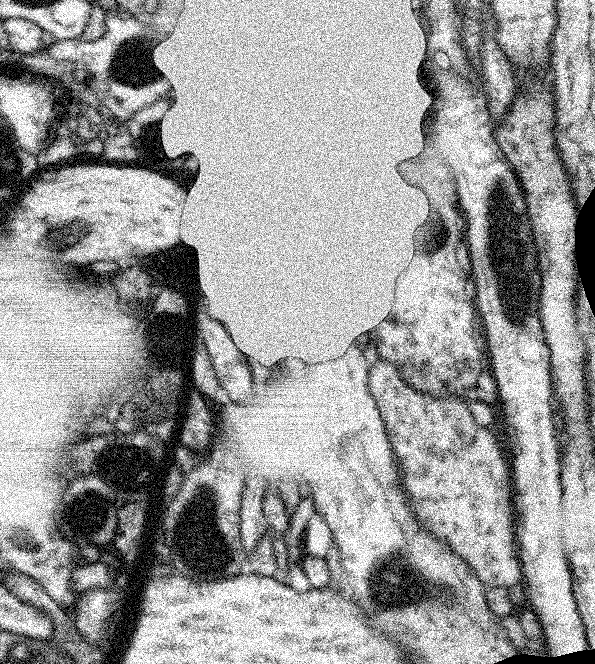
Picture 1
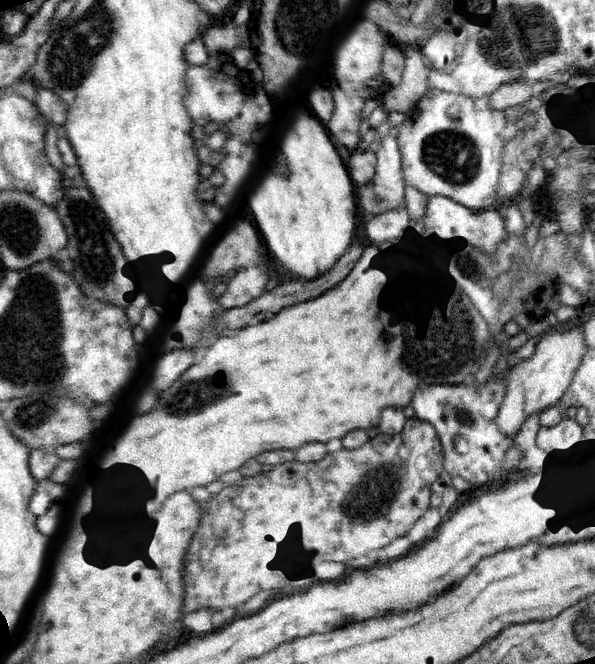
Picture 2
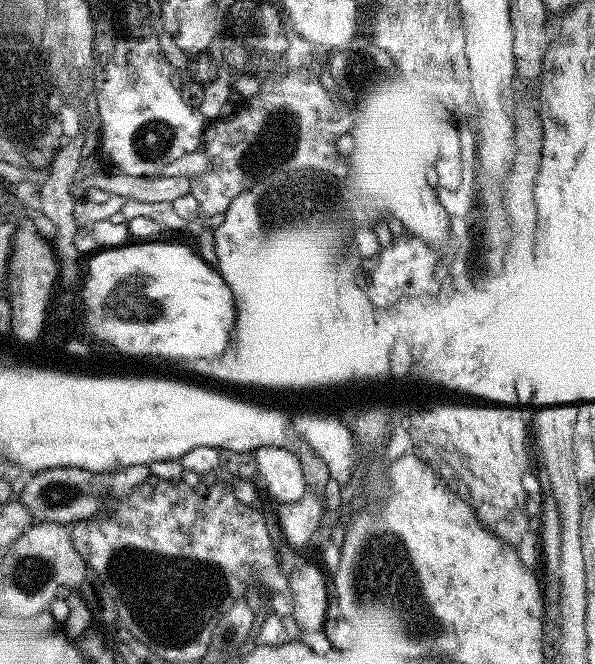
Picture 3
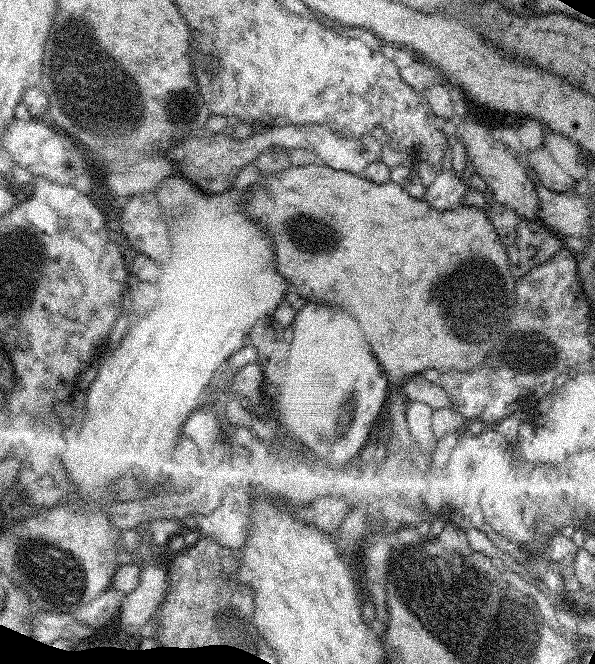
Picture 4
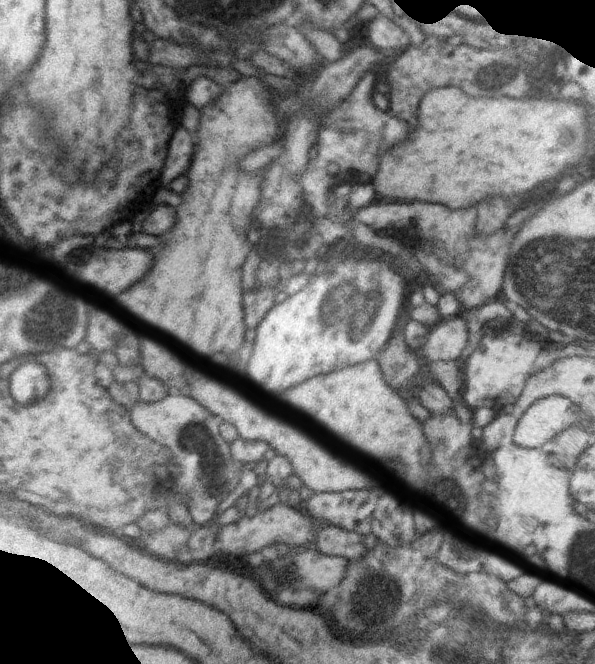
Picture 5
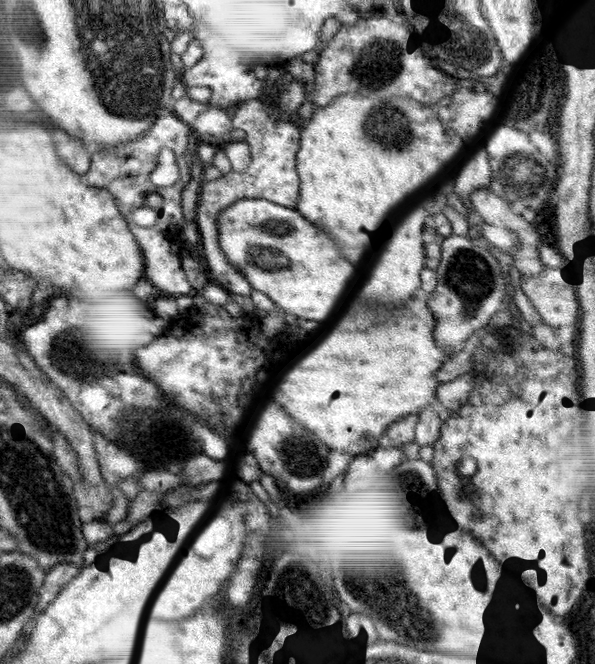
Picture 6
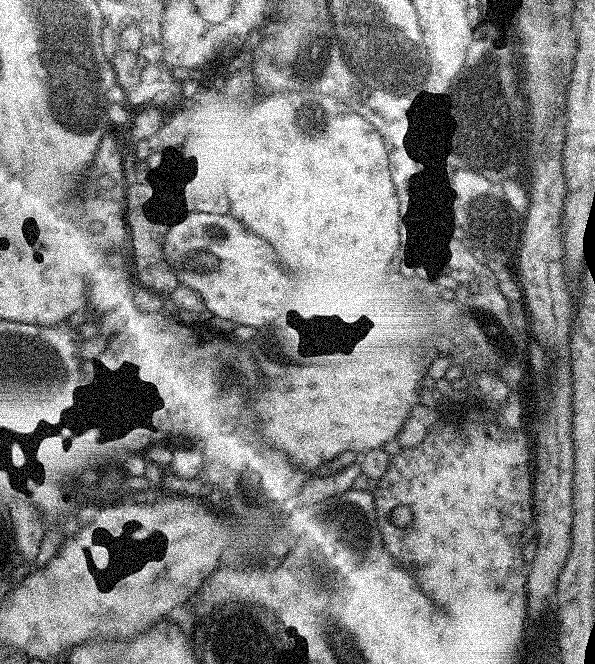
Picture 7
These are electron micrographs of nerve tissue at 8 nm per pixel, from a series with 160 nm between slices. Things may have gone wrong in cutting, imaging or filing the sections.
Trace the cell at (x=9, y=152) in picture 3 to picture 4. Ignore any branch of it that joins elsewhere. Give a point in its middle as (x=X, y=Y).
(x=376, y=550)

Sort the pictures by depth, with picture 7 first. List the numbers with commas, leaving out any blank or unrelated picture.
7, 6, 5, 4, 3, 2, 1

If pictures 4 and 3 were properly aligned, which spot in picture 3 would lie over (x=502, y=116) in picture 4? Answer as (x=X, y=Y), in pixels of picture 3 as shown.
(x=489, y=255)

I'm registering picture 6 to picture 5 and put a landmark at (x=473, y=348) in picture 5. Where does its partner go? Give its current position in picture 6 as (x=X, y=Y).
(x=219, y=112)

